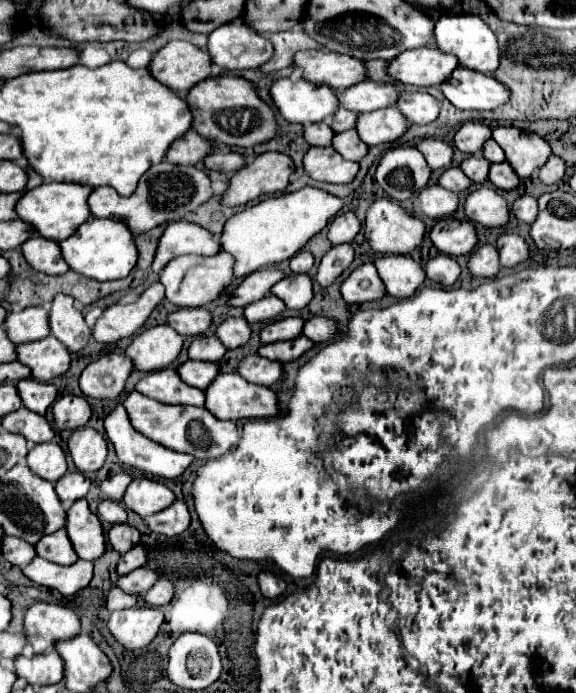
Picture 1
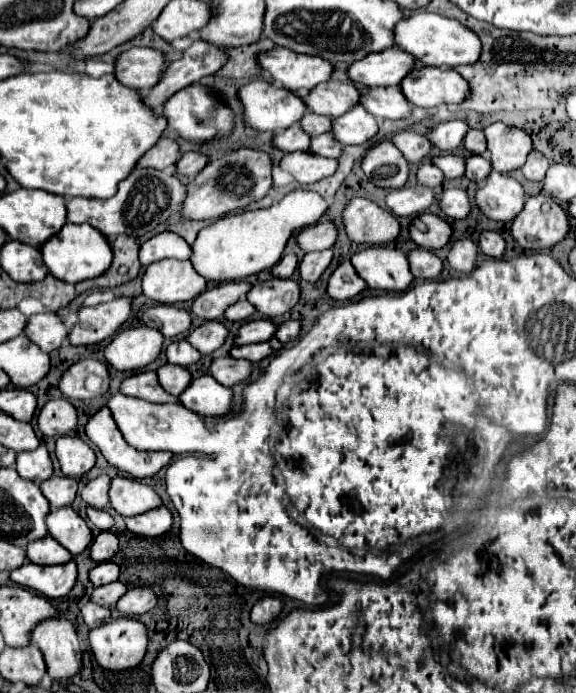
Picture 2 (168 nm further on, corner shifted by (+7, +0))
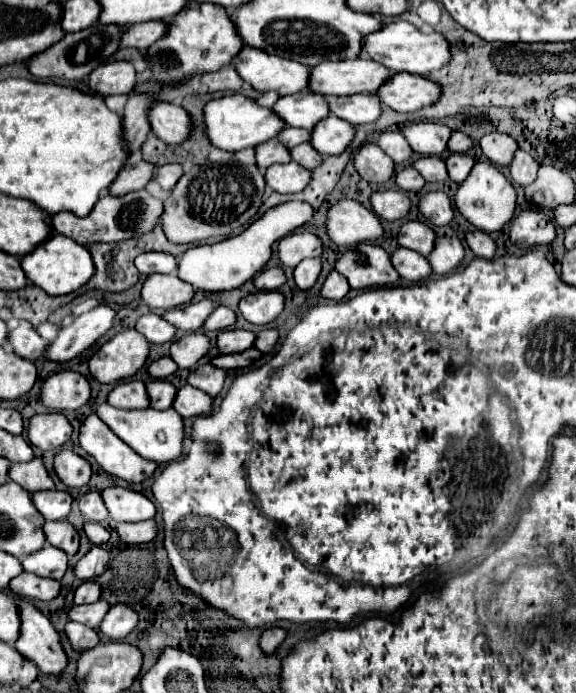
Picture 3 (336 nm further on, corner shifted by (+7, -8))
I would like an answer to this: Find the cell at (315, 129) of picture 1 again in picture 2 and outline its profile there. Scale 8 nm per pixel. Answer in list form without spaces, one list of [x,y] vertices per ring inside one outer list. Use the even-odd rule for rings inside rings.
[[[293,125],[281,133],[275,133],[273,145],[285,153],[291,151],[309,151],[309,135],[301,131],[301,127]]]

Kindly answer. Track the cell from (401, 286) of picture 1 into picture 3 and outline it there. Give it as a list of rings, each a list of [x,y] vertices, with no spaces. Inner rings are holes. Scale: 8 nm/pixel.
[[[359,243],[349,249],[337,263],[335,269],[347,277],[351,289],[361,291],[369,287],[387,287],[399,281],[391,257],[383,247],[371,243]]]

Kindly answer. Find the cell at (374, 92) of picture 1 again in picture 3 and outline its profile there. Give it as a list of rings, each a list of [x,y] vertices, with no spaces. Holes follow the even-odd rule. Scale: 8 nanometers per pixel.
[[[315,91],[295,93],[281,97],[273,111],[289,125],[289,127],[301,127],[301,129],[313,129],[325,115],[329,115],[329,103],[325,95],[317,95]]]

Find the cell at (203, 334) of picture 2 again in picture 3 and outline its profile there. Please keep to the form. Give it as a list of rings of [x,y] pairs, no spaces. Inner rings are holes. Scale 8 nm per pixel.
[[[197,331],[197,333],[187,333],[179,341],[171,345],[171,357],[179,365],[179,369],[191,369],[197,365],[199,359],[203,359],[211,349],[211,339]]]

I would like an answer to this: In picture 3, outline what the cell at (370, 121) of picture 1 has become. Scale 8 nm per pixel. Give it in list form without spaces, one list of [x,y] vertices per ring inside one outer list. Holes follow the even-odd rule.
[[[335,115],[319,121],[311,135],[311,145],[321,155],[341,155],[353,141],[355,127],[345,123],[345,119],[337,119]]]

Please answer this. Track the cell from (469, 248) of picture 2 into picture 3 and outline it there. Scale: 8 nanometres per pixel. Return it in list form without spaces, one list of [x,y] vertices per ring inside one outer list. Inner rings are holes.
[[[439,237],[435,249],[427,255],[435,275],[451,273],[463,261],[463,257],[465,257],[465,249],[459,237]]]

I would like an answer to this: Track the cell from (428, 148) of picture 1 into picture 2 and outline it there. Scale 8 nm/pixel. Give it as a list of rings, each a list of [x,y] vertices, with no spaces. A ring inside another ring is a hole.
[[[409,129],[395,133],[391,141],[409,163],[421,163],[421,159],[427,157],[431,151],[431,143],[423,135],[417,135],[415,131]]]

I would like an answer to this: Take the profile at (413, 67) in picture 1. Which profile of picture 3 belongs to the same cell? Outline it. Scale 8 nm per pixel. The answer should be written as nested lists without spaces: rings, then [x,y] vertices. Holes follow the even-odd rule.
[[[359,57],[355,61],[345,59],[337,63],[321,63],[311,69],[309,89],[323,95],[357,95],[375,93],[391,71],[385,71],[381,63]]]

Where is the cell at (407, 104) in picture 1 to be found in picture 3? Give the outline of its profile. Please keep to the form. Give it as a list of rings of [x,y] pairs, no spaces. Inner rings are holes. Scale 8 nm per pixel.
[[[359,93],[359,95],[349,95],[349,97],[329,97],[331,113],[347,119],[353,125],[365,125],[365,123],[375,123],[383,111],[381,101],[377,95],[371,93]]]

